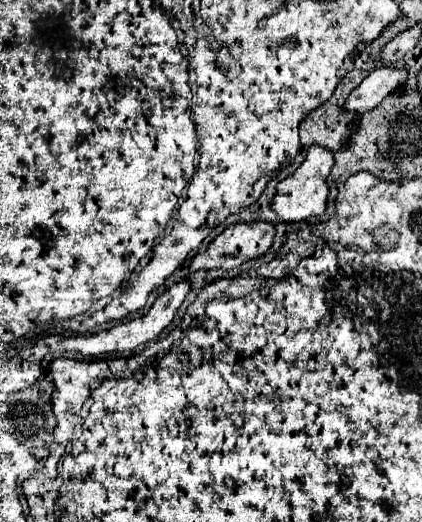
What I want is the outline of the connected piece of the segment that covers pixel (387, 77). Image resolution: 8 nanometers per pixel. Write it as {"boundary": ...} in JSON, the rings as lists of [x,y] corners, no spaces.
{"boundary":[[[388,66],[372,70],[372,74],[350,92],[350,98],[346,98],[346,110],[362,114],[376,108],[382,102],[382,98],[390,94],[394,88],[398,88],[404,80],[406,70],[394,70]]]}

